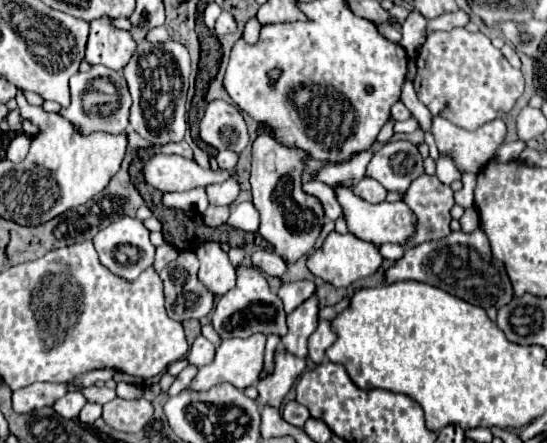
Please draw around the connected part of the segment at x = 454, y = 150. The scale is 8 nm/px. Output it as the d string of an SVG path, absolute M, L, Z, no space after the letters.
M433 116L433 122L431 122L431 134L435 136L439 152L449 154L461 172L471 172L471 174L477 174L489 162L489 158L503 144L505 132L507 132L507 128L505 128L505 122L501 118L487 122L487 124L479 126L477 130L463 130L463 128L451 124L447 118L441 118L441 116Z

